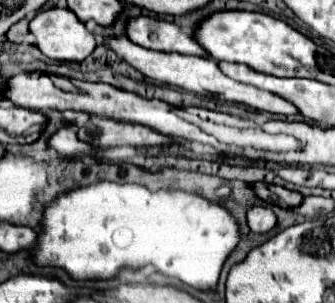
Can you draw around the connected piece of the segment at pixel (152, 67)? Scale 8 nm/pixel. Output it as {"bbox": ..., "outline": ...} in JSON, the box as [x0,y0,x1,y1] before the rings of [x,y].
{"bbox":[108,36,300,116],"outline":[[[126,36],[122,38],[108,38],[108,44],[112,46],[112,50],[124,58],[128,64],[132,64],[138,72],[142,72],[146,78],[152,78],[152,80],[158,80],[158,82],[166,82],[166,84],[172,84],[172,86],[180,86],[188,92],[194,92],[194,94],[210,94],[214,98],[218,98],[220,102],[234,102],[234,104],[244,104],[244,106],[250,106],[254,110],[260,110],[260,112],[270,112],[270,114],[284,114],[284,116],[290,116],[290,114],[300,114],[300,110],[268,92],[268,90],[262,90],[262,88],[256,88],[256,86],[248,86],[248,84],[242,84],[242,82],[236,82],[232,78],[228,78],[226,74],[220,72],[218,64],[214,60],[204,60],[204,58],[198,58],[198,56],[180,56],[176,52],[172,54],[166,54],[166,52],[154,52],[154,50],[146,50],[134,42],[130,42]]]}

